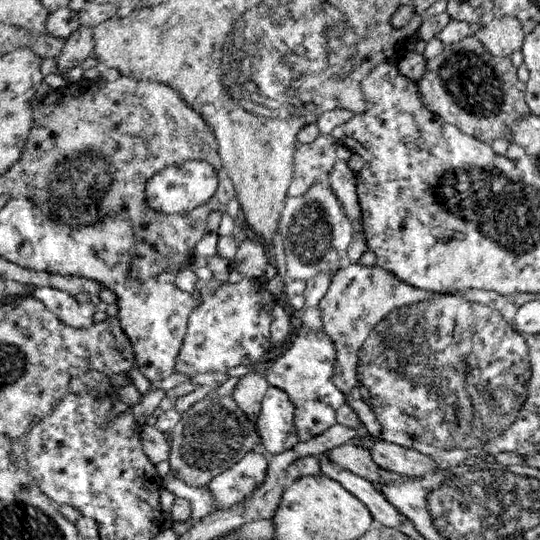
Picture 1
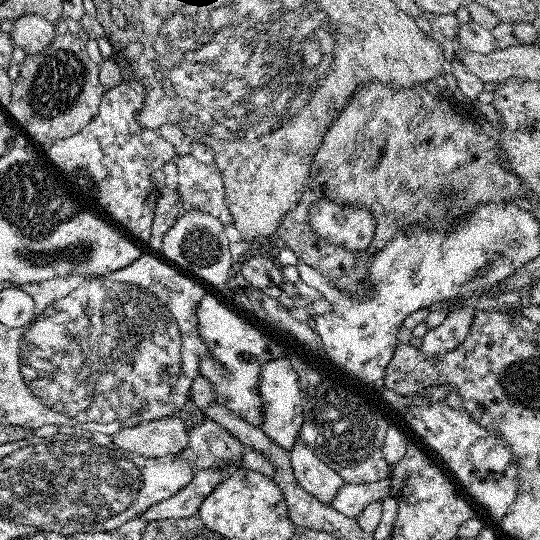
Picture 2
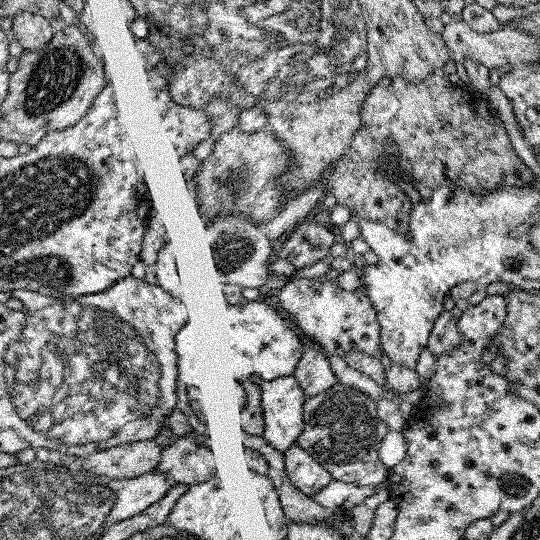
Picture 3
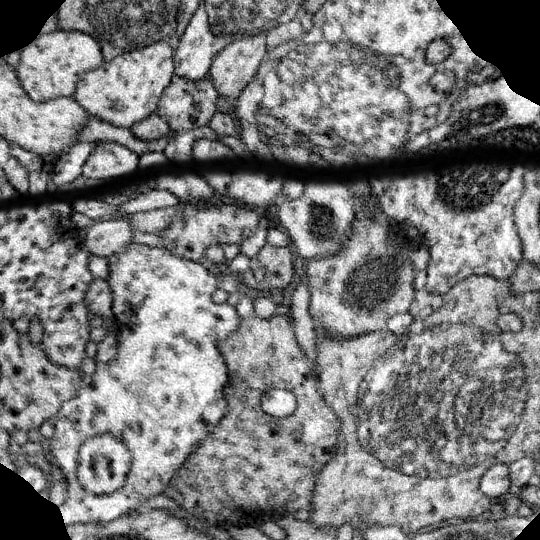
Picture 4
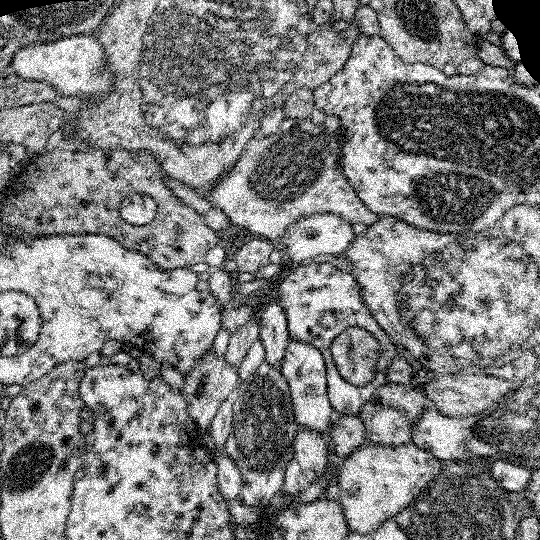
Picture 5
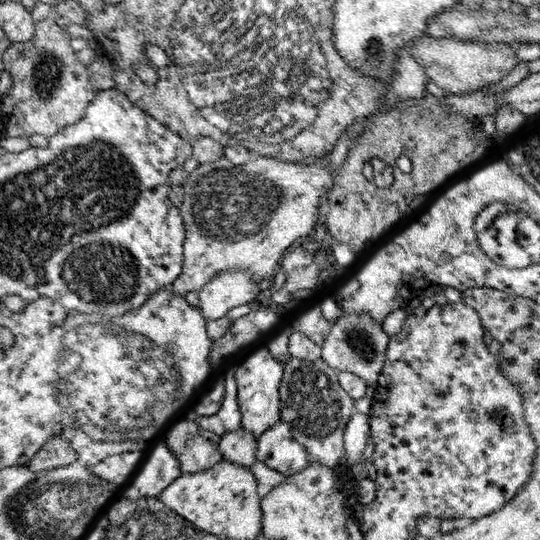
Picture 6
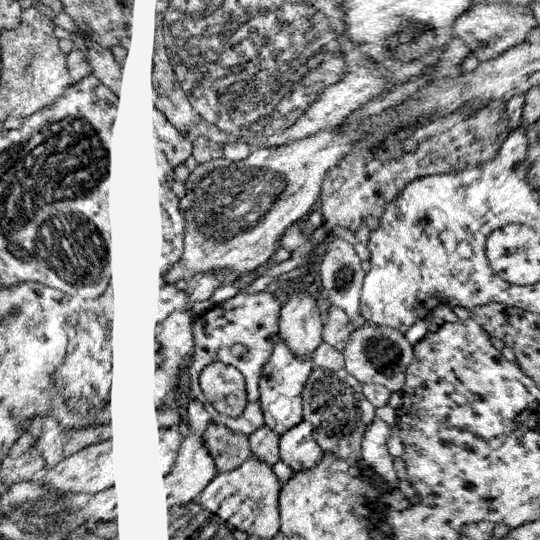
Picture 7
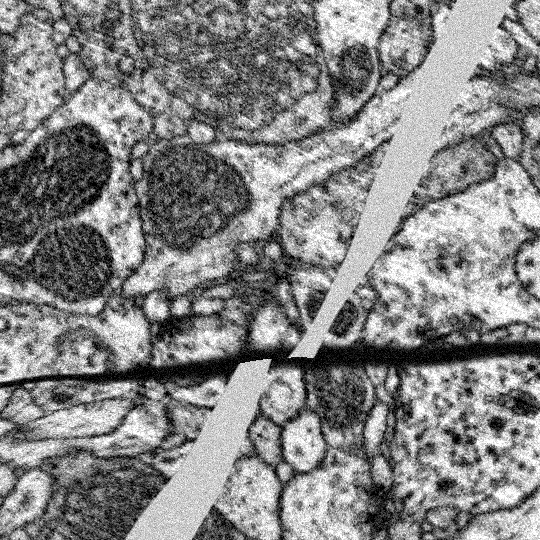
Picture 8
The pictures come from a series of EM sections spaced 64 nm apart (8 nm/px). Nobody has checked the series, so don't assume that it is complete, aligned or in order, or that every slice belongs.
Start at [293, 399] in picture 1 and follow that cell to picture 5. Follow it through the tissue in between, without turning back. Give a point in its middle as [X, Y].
[311, 290]

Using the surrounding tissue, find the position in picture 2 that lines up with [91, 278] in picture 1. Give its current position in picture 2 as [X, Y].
[426, 301]

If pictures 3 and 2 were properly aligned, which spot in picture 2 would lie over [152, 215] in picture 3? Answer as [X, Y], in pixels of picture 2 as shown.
[161, 210]

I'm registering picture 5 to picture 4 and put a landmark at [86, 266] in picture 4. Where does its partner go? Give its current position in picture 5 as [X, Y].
[174, 405]

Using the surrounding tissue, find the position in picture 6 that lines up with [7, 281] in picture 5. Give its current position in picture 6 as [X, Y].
[491, 195]

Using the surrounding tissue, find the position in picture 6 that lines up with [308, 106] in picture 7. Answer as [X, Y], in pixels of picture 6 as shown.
[306, 117]

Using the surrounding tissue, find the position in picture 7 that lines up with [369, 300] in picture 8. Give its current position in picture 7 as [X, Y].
[368, 262]

